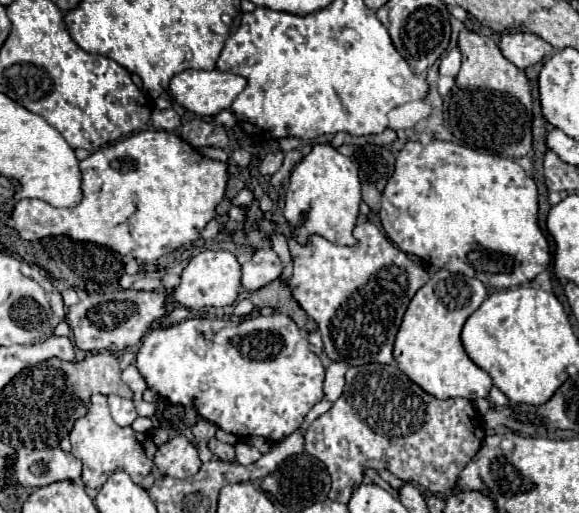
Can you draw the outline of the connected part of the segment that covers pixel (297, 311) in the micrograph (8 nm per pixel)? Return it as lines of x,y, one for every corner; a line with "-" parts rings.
281,279
257,289
251,293
251,301
257,309
261,307
271,307
275,311
281,311
285,315
289,315
303,333
311,333
317,329
315,321
301,309
301,305
293,299
291,291
289,291
289,285

